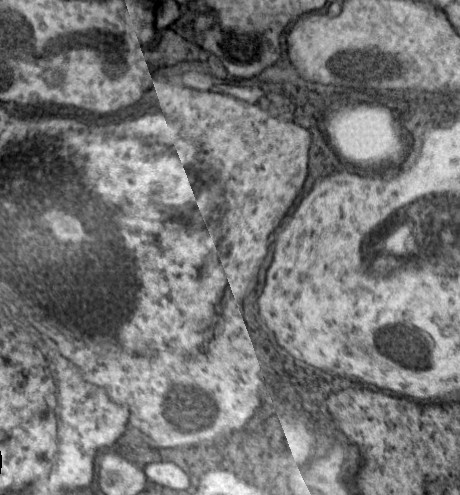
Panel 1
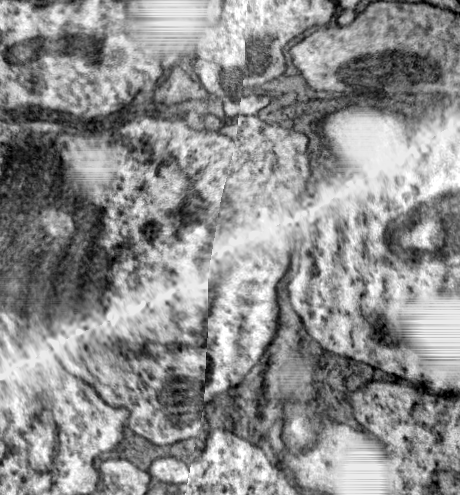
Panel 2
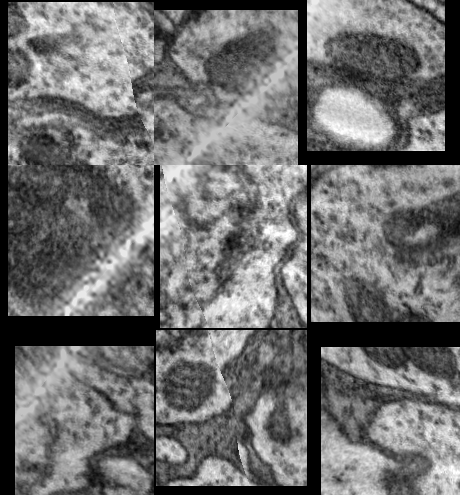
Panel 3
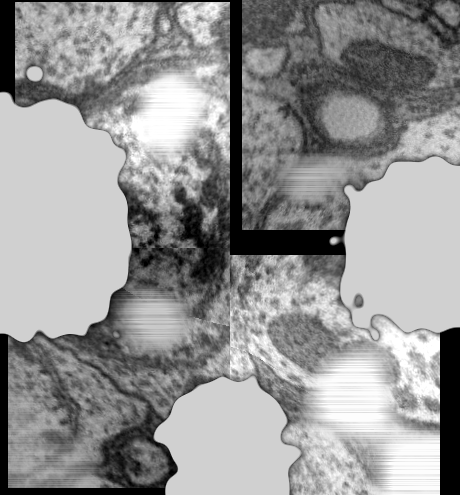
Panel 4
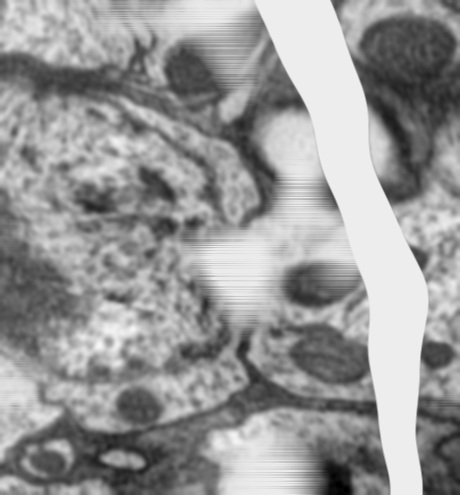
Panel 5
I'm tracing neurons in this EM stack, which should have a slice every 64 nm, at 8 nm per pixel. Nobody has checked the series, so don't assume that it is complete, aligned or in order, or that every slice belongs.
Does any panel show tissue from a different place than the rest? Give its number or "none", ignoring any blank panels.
none

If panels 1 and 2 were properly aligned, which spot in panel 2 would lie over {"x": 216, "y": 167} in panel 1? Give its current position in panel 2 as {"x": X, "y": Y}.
{"x": 203, "y": 208}

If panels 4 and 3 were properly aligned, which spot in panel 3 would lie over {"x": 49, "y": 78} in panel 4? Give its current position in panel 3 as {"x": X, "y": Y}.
{"x": 76, "y": 95}

